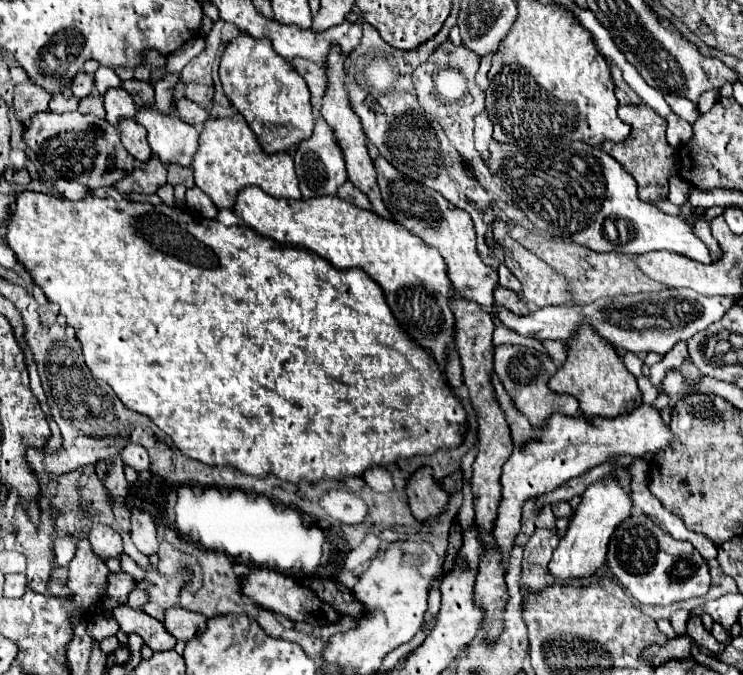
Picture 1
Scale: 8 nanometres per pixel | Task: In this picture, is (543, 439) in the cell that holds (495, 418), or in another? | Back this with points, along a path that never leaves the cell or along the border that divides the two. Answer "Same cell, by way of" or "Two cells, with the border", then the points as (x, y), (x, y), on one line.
Two cells, with the border (498, 506), (502, 490), (500, 477), (505, 462), (513, 453), (514, 442), (505, 411), (497, 400), (497, 393), (493, 386), (492, 379), (495, 374)

